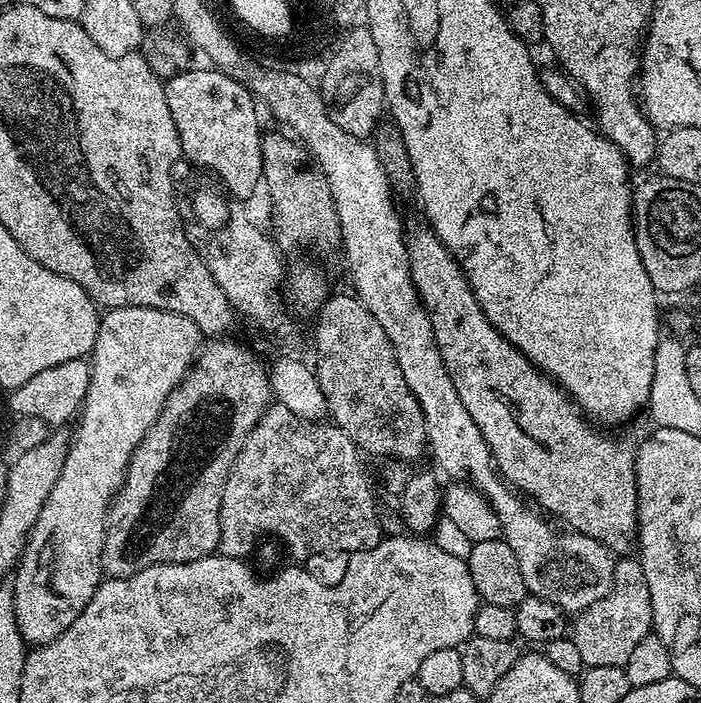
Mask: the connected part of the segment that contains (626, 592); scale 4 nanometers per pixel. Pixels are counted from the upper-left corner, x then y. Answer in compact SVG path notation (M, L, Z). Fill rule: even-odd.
M620 558L614 566L614 578L608 593L594 606L590 606L575 617L570 628L570 639L578 646L582 662L590 668L594 666L624 667L634 646L642 642L653 631L650 586L646 586L646 574L639 559Z

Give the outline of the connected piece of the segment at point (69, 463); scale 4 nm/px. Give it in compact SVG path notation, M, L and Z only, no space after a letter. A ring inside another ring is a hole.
M122 306L109 308L101 315L96 344L90 353L90 386L74 424L76 433L73 431L70 436L62 474L58 474L58 482L54 482L54 490L50 490L50 498L46 498L46 506L42 506L42 514L38 514L38 522L34 522L24 554L14 569L14 614L29 645L49 644L58 638L58 634L82 614L90 598L94 598L102 582L100 563L104 530L108 527L108 508L124 484L134 450L150 426L154 426L168 396L182 383L201 351L200 327L182 314L146 306Z

